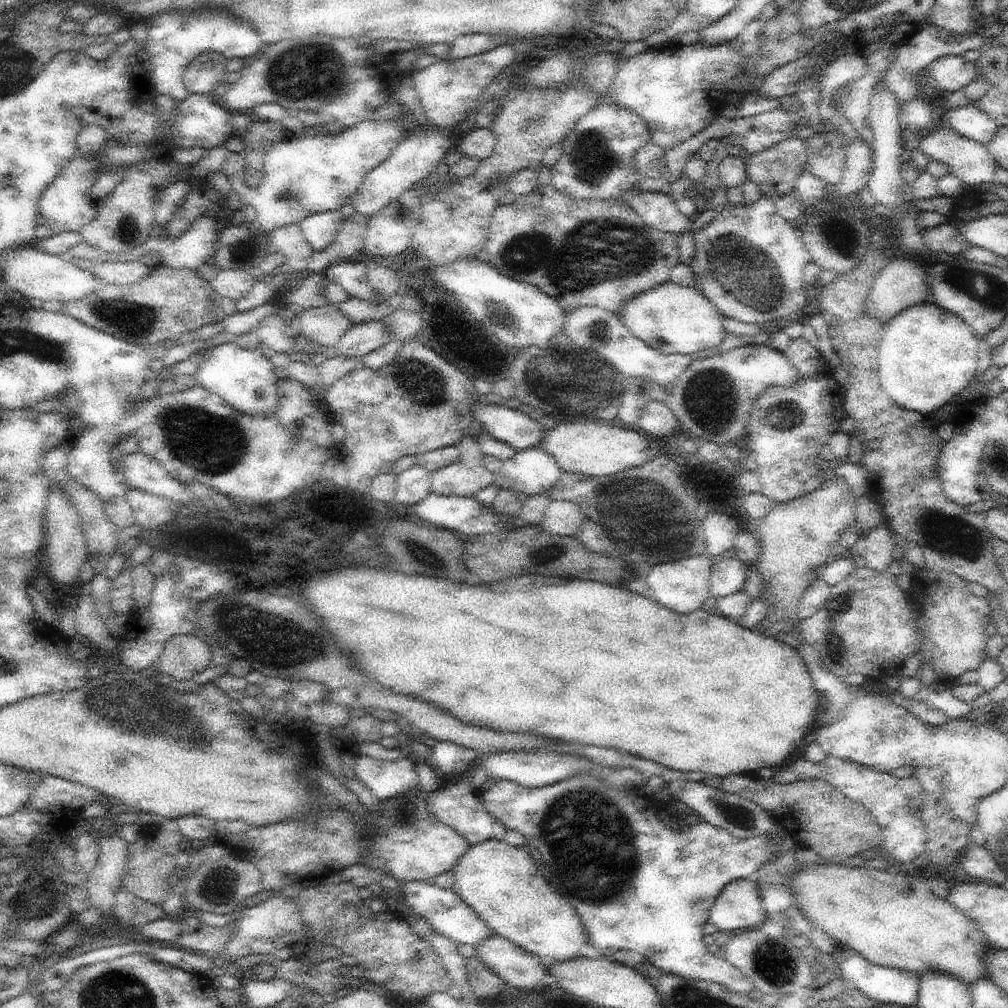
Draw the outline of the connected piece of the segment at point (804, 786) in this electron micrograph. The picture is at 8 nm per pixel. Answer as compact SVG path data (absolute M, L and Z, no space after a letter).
M759 774L731 776L721 780L721 788L727 794L749 800L757 804L785 836L791 836L799 848L813 850L825 862L843 866L853 860L863 850L879 848L881 834L879 828L869 818L859 804L853 804L845 796L841 796L833 786L823 780L799 780L795 784L777 784L773 780L763 782Z

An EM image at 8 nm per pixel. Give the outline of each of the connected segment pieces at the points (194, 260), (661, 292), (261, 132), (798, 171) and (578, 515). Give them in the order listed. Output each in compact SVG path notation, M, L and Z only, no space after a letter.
M211 212L211 214L195 216L193 222L189 224L189 228L181 236L169 236L167 234L167 236L159 236L159 238L149 238L143 244L143 248L145 248L145 252L157 254L161 258L163 266L167 266L167 268L197 272L199 266L213 262L215 252L217 252L217 242L219 242L217 238L219 238L219 234L221 234L221 228L219 228L217 216L215 216L215 212Z
M665 282L659 288L643 292L641 296L635 296L635 300L629 300L629 304L621 308L619 320L633 336L665 356L693 356L699 350L717 350L727 336L727 330L723 326L725 316L717 310L717 306L707 300L697 288L681 288L673 282Z
M249 122L243 132L233 130L243 144L243 158L245 158L245 184L249 188L257 188L263 180L263 158L267 148L279 138L285 136L285 128L281 122Z
M799 138L785 140L785 142L777 144L775 148L769 148L769 150L765 150L765 152L759 152L759 154L747 158L747 178L757 184L759 192L761 192L767 200L773 200L773 202L775 202L775 198L791 196L791 194L795 194L799 176L805 174L807 154L809 154L809 152L807 152L807 142L803 142L803 140L799 140Z
M551 500L537 526L545 528L557 536L575 536L577 530L581 528L583 520L587 520L587 516L581 512L581 508L577 504Z

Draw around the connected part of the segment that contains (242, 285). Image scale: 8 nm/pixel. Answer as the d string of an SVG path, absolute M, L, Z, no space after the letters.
M217 268L217 276L211 280L211 288L219 294L219 298L229 298L231 302L239 302L251 292L255 278L247 270L221 270Z

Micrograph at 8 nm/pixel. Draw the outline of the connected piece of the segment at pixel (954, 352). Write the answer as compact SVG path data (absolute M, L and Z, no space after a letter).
M933 302L915 304L899 312L883 328L877 348L879 388L899 408L921 416L935 414L945 404L959 400L961 390L975 378L983 362L979 344L971 328L951 312L941 310Z

